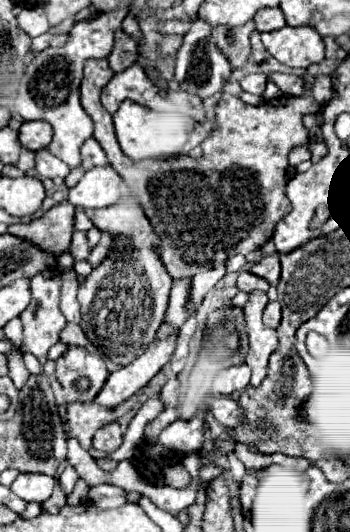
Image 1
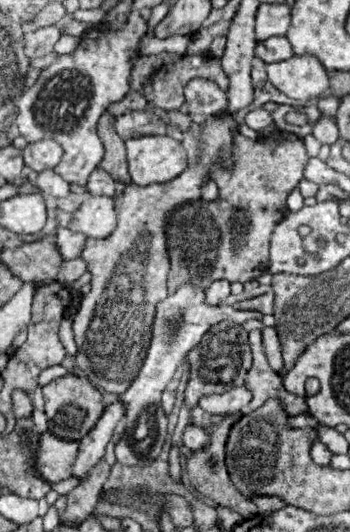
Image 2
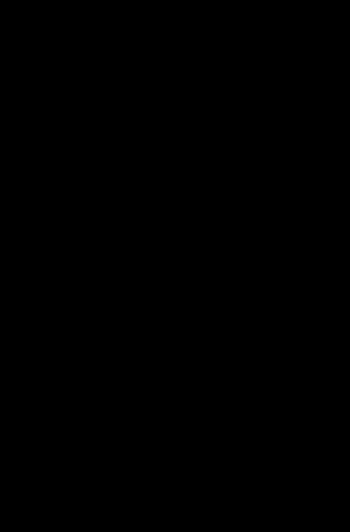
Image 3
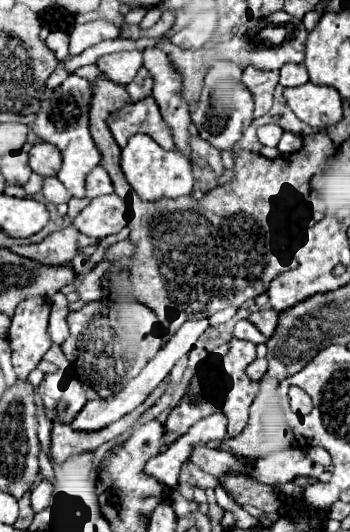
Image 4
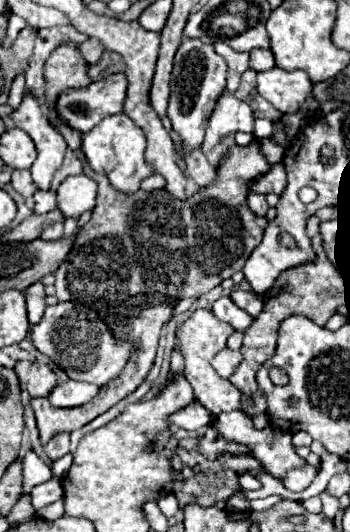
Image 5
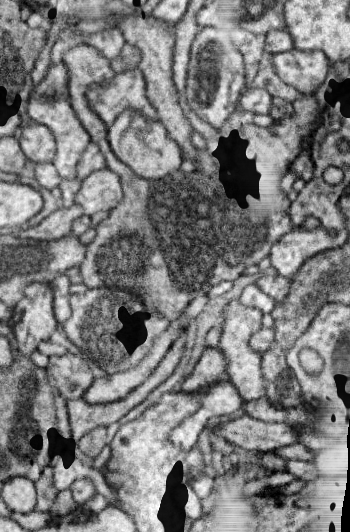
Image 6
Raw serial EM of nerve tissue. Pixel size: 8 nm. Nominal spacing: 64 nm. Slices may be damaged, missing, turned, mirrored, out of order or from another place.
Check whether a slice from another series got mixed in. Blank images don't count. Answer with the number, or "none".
none

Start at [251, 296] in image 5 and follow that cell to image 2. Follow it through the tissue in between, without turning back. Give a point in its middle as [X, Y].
[264, 303]

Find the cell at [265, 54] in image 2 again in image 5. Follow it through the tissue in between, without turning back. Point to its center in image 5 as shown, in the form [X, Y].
[260, 61]

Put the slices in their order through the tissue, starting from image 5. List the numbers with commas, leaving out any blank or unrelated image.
5, 6, 4, 1, 2

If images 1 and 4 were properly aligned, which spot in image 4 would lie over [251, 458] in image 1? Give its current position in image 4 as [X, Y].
[219, 507]

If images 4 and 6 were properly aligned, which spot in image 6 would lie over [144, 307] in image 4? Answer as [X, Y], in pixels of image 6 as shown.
[146, 283]

